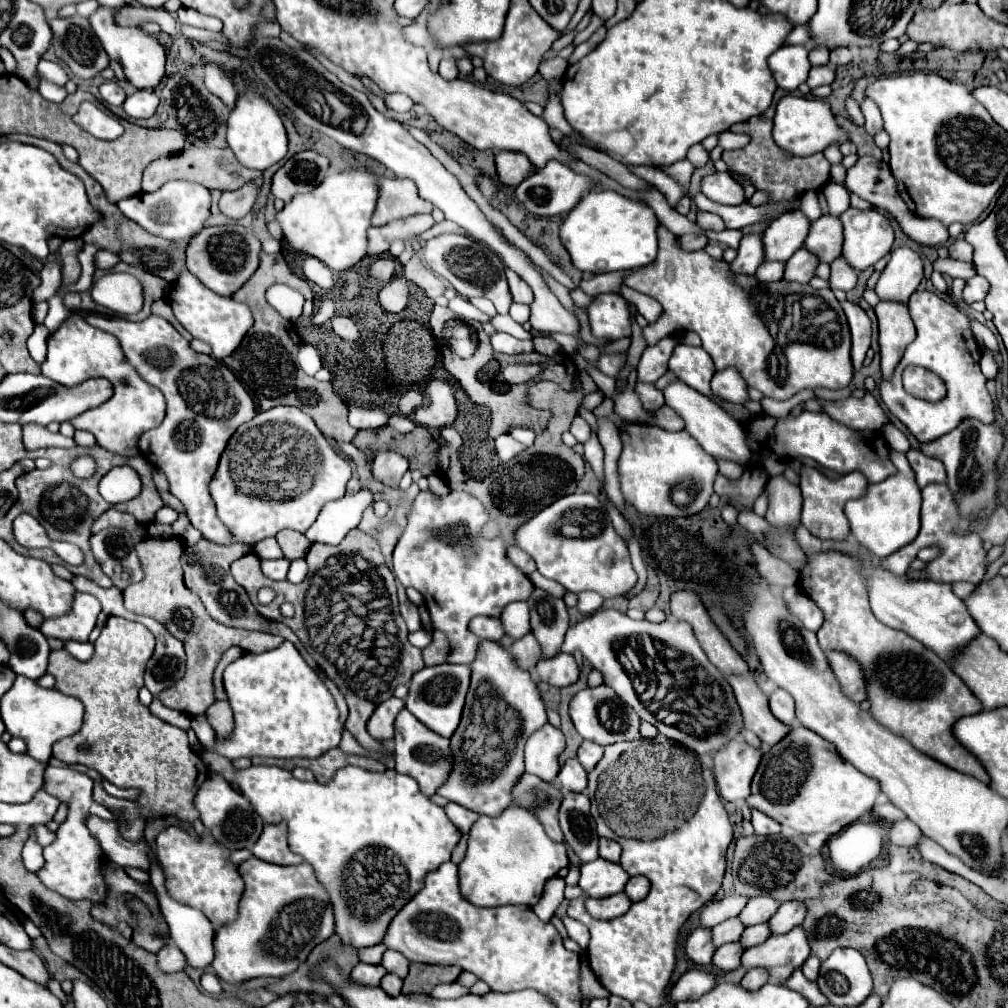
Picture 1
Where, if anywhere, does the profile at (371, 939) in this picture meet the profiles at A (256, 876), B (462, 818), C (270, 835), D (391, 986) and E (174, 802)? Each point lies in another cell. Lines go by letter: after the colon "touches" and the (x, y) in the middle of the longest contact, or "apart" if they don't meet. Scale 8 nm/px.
A: touches (325, 891)
B: touches (450, 820)
C: touches (290, 847)
D: apart
E: touches (204, 763)

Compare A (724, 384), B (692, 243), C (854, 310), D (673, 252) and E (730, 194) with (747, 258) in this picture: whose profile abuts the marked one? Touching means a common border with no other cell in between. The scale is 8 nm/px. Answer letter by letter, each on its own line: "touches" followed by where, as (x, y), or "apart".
A: apart
B: apart
C: apart
D: touches (738, 273)
E: apart

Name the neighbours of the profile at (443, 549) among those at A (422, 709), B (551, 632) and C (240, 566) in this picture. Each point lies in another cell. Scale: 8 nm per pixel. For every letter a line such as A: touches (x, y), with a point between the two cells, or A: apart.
A: touches (457, 663)
B: touches (529, 596)
C: touches (392, 572)

